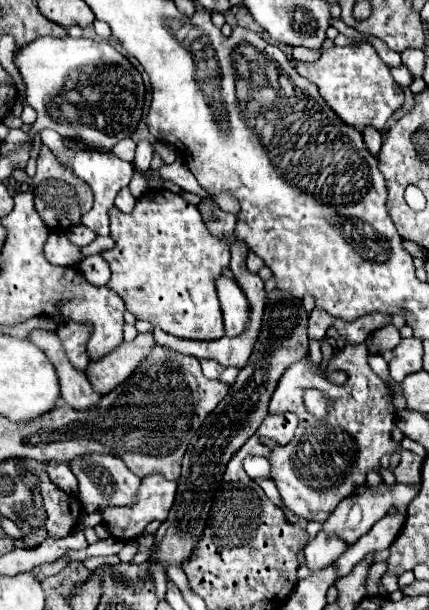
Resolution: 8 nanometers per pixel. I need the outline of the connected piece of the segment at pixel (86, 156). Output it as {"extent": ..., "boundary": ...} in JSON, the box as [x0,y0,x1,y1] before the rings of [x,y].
{"extent":[40,129,134,235],"boundary":[[[44,129],[44,131],[40,131],[40,139],[42,139],[42,145],[48,147],[56,155],[56,159],[60,159],[60,163],[64,163],[66,167],[70,167],[72,173],[78,179],[84,179],[84,183],[88,183],[88,187],[94,193],[94,205],[86,213],[86,225],[94,233],[98,233],[98,235],[108,235],[110,233],[108,211],[114,207],[114,199],[116,199],[118,191],[130,183],[130,177],[134,173],[132,163],[122,161],[114,153],[106,153],[106,151],[96,151],[96,149],[70,149],[70,147],[64,145],[64,137],[58,135],[56,131]]]}

